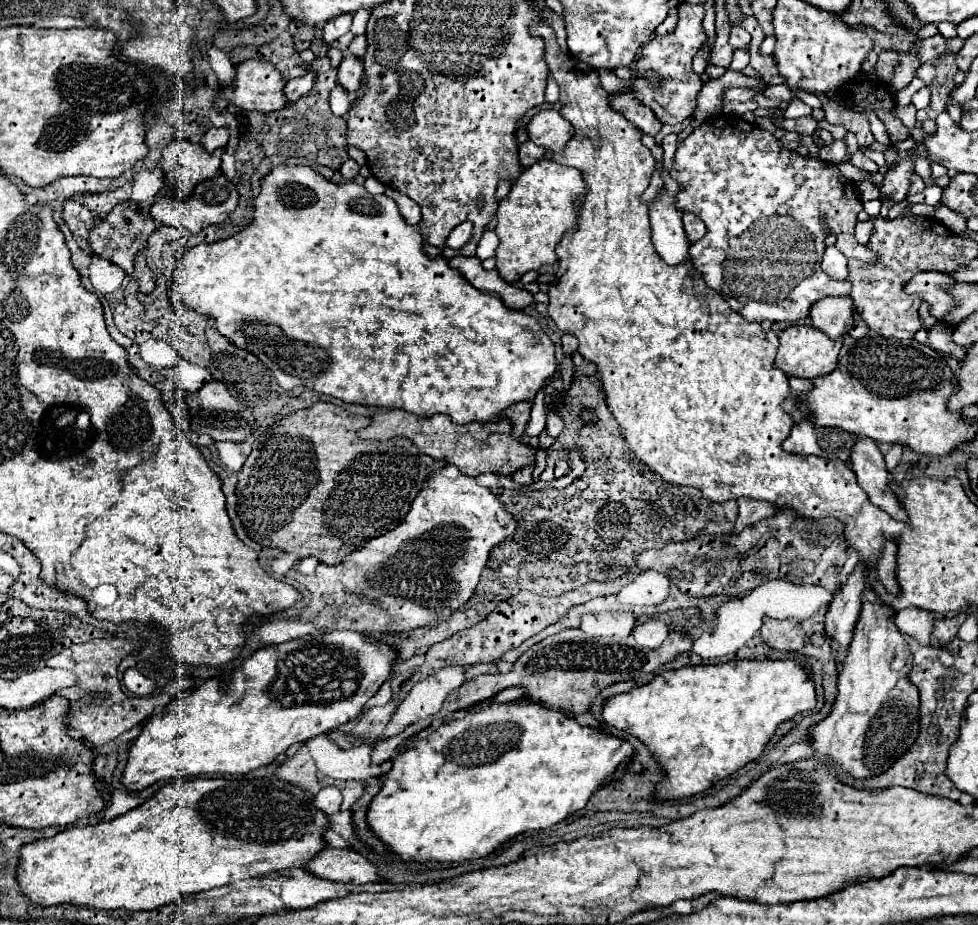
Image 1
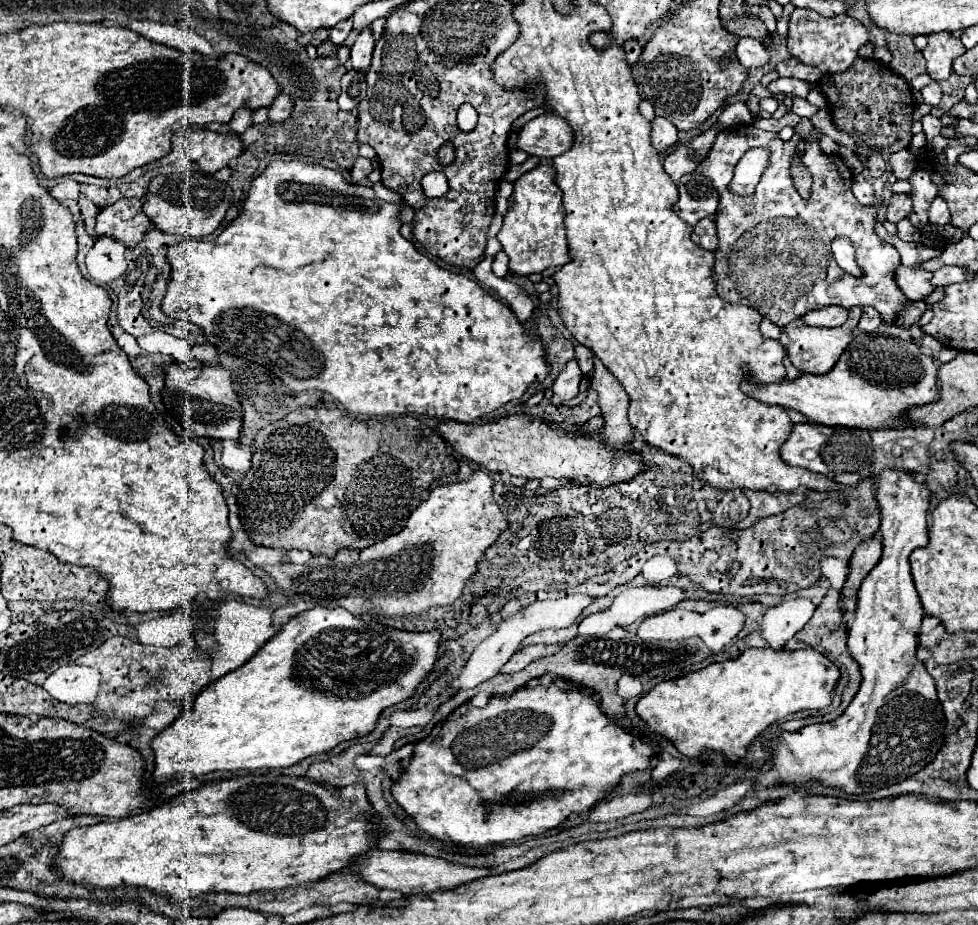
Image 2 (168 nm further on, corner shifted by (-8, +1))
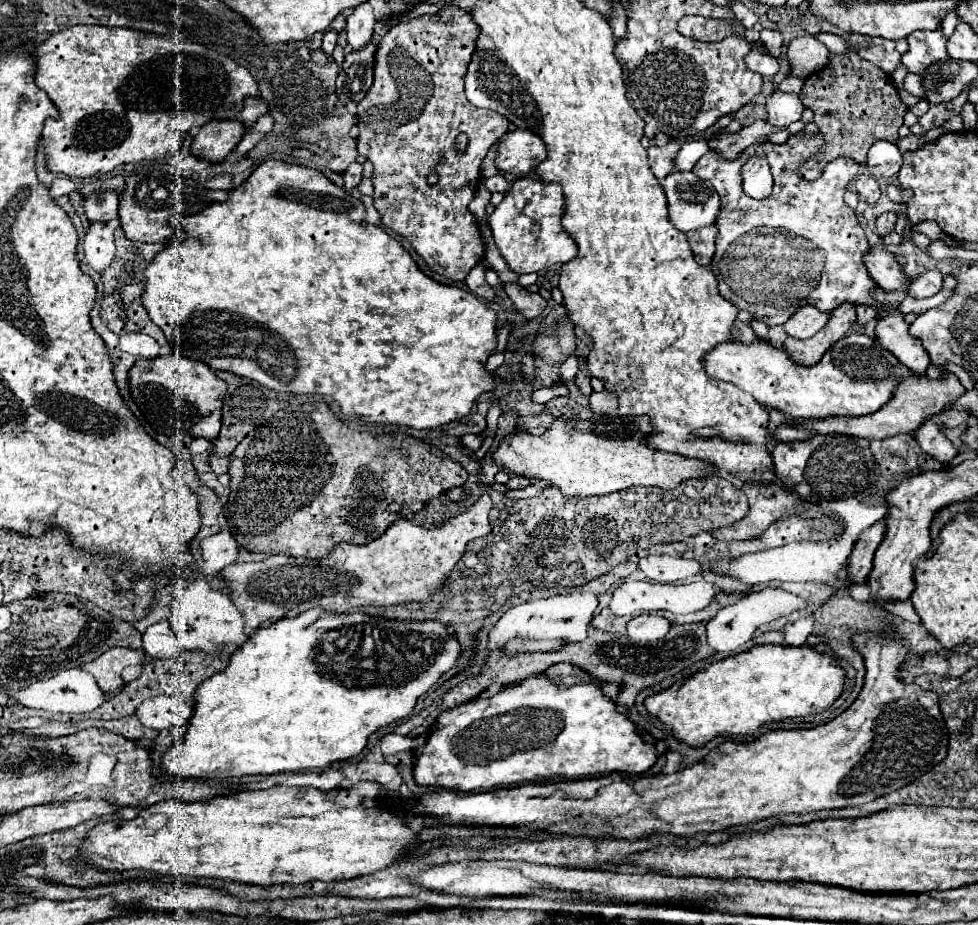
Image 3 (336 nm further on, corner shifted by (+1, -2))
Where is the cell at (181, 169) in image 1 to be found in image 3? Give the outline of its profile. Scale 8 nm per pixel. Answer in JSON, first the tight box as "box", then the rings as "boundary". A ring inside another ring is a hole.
{"box":[191,120,245,164],"boundary":[[[237,120],[209,122],[201,126],[197,136],[193,138],[191,154],[205,162],[219,164],[239,144],[239,140],[243,138],[243,132],[245,128]]]}

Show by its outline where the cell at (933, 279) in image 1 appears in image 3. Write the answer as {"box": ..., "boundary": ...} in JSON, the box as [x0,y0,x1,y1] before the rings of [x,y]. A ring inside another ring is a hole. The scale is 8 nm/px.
{"box":[865,248,907,292],"boundary":[[[871,248],[865,256],[867,270],[871,278],[877,282],[879,288],[885,292],[897,292],[907,284],[907,276],[901,268],[901,264],[895,260],[895,256],[885,248]]]}

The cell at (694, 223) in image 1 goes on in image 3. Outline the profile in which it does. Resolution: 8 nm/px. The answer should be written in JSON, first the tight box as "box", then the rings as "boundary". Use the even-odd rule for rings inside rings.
{"box":[687,224,717,266],"boundary":[[[713,224],[703,226],[699,230],[691,230],[687,234],[687,240],[691,244],[691,250],[693,250],[697,264],[703,264],[703,266],[711,264],[711,258],[715,252],[715,238],[717,238],[717,228]]]}

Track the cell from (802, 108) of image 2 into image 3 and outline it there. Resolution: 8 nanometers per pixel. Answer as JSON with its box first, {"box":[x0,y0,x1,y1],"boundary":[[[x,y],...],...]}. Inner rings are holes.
{"box":[767,92,805,126],"boundary":[[[773,92],[767,98],[767,122],[775,126],[789,126],[791,122],[801,118],[801,112],[805,106],[801,104],[799,96],[783,94],[783,92]]]}

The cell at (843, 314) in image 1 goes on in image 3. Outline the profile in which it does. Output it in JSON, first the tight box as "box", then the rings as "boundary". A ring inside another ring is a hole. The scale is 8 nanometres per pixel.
{"box":[783,306,831,338],"boundary":[[[803,306],[795,316],[791,316],[791,320],[783,324],[783,328],[793,338],[811,338],[829,322],[829,318],[831,314],[819,312],[815,306]]]}

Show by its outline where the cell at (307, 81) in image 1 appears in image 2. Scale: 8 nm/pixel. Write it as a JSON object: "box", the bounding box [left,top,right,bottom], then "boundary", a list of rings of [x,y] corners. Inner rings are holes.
{"box":[268,93,292,123],"boundary":[[[280,93],[274,99],[274,103],[268,107],[268,121],[270,123],[282,123],[282,121],[288,119],[290,111],[292,111],[292,99],[288,95]]]}

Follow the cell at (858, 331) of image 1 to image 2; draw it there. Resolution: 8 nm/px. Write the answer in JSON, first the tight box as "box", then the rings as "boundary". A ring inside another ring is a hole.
{"box":[858,307,882,333],"boundary":[[[864,307],[864,313],[862,313],[860,323],[858,323],[858,329],[866,331],[866,333],[872,333],[880,323],[882,323],[880,313],[876,309],[872,309],[872,307]]]}

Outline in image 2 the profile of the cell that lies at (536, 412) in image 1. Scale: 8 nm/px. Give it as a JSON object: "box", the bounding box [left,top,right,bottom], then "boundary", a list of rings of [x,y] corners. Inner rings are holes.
{"box":[552,359,582,405],"boundary":[[[572,359],[564,371],[560,371],[560,375],[556,377],[554,385],[552,385],[552,403],[554,405],[562,405],[570,399],[574,399],[578,395],[578,385],[580,385],[580,379],[582,379],[582,371],[578,367],[578,361]]]}

